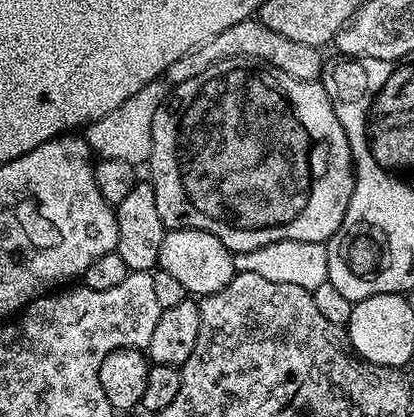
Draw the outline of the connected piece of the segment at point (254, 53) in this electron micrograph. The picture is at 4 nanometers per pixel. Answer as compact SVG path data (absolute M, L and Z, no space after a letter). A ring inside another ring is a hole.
M253 17L238 21L238 25L230 25L230 29L218 33L218 37L210 37L202 45L198 45L190 53L178 57L174 65L170 65L166 72L169 84L175 85L190 81L190 77L198 77L223 59L234 59L243 61L255 59L257 63L282 69L282 73L290 73L290 77L298 77L298 81L317 82L324 74L326 62L325 52L314 45L302 45L302 41L290 41L290 37L282 37L282 33L274 33L274 29L266 29L266 25L260 23L259 18ZM169 79L169 80L168 80Z

